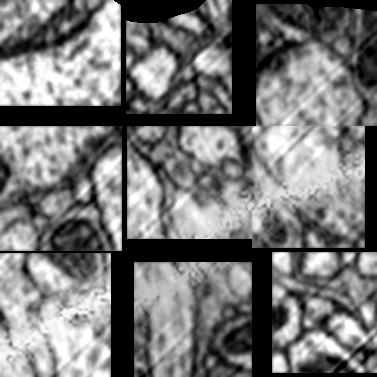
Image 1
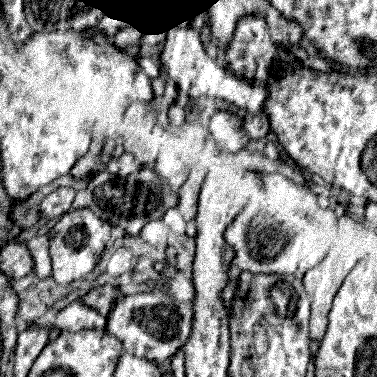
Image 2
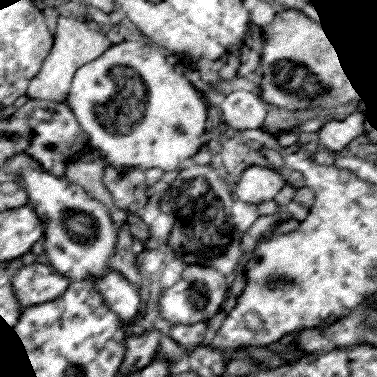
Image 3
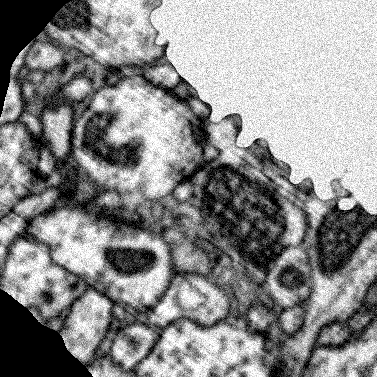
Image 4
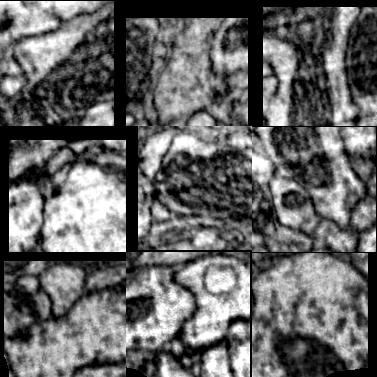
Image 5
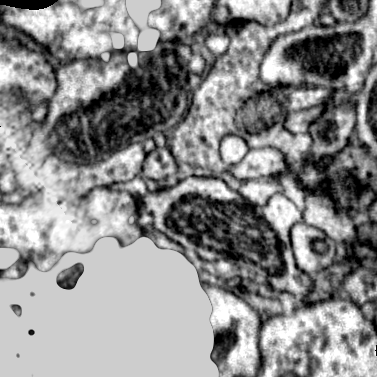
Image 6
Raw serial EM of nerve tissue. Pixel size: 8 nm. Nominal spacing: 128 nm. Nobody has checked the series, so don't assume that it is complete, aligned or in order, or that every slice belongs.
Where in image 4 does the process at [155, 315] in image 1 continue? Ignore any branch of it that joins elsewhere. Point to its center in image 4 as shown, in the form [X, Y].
[88, 323]

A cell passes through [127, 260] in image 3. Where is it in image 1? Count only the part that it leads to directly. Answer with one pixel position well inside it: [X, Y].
[316, 311]

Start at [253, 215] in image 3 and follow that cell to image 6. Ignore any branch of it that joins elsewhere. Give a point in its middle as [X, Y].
[258, 192]

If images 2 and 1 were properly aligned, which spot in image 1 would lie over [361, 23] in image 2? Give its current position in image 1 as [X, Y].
[3, 15]

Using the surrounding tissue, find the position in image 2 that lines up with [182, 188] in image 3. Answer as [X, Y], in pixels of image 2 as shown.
[173, 213]

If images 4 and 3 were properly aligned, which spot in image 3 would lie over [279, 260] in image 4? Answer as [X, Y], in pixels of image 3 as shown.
[199, 281]

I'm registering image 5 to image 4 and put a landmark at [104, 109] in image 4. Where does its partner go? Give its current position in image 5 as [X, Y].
[47, 218]

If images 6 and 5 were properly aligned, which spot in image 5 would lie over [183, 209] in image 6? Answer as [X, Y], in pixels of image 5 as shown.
[175, 172]

